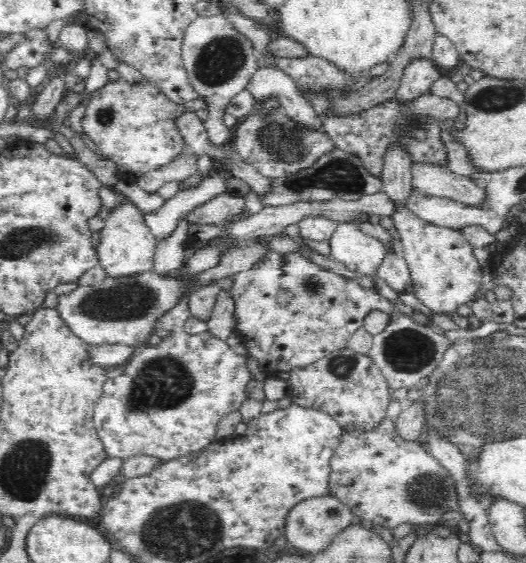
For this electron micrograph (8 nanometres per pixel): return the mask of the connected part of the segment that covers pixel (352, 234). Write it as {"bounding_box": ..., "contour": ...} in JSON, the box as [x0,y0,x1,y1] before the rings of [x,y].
{"bounding_box":[329,222,385,275],"contour":[[[355,222],[335,224],[329,236],[329,253],[350,270],[365,275],[376,271],[385,251],[379,240],[363,233]]]}

